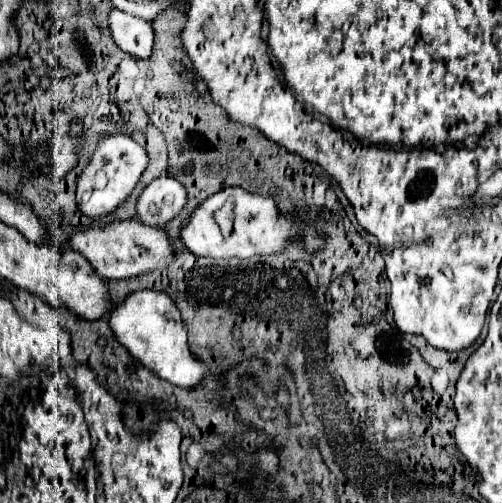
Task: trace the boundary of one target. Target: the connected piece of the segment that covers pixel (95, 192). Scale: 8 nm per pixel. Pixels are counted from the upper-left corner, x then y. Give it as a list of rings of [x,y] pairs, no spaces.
[[[113,134],[113,136],[103,138],[93,154],[91,164],[83,170],[83,174],[77,182],[79,210],[91,218],[113,214],[119,206],[123,206],[127,202],[127,198],[131,196],[133,188],[137,186],[147,164],[149,164],[147,150],[143,146],[139,146],[133,138],[123,136],[123,134]]]

